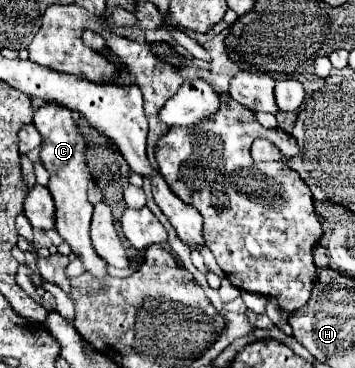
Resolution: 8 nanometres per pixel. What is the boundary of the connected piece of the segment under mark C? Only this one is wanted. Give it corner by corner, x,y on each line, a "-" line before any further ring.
48,102
34,112
34,126
38,128
38,132
42,136
40,160
50,174
48,190
50,190
50,194
54,198
54,206
56,206
54,230
68,242
72,252
80,258
80,262
84,264
84,268
90,274
94,274
98,278
106,278
106,262
94,252
92,242
90,242
90,232
88,232
90,218
92,218
92,204
86,198
86,188
92,178
90,178
86,158
84,158
84,148
86,148
84,136
80,134
78,124
72,120
72,112
54,102

